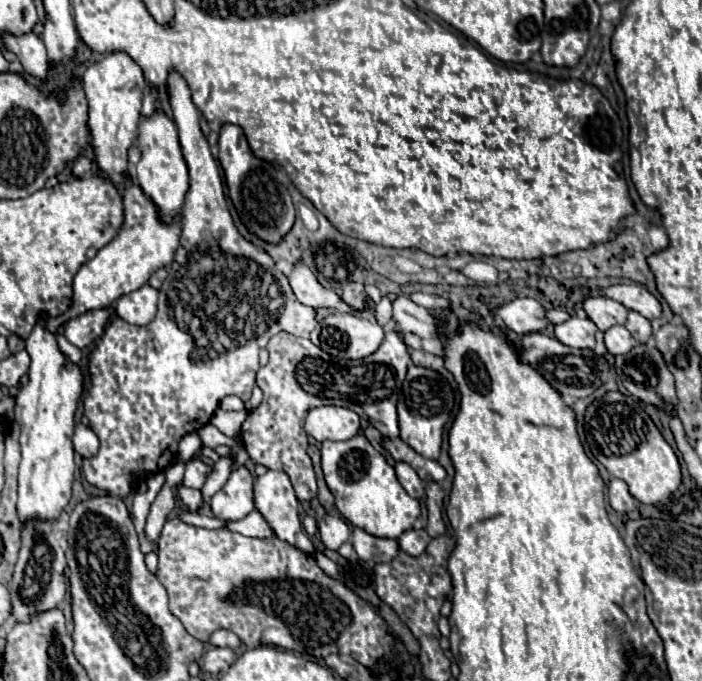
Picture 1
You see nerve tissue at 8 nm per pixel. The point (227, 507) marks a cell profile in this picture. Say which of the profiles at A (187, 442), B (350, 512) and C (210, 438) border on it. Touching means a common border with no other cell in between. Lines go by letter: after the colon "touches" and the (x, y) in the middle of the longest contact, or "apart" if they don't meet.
A: apart
B: apart
C: apart

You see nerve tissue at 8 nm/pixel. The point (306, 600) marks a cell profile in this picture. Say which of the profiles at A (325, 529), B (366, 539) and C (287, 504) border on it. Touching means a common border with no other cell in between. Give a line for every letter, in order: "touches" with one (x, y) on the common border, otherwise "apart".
A: apart
B: apart
C: touches (294, 545)

